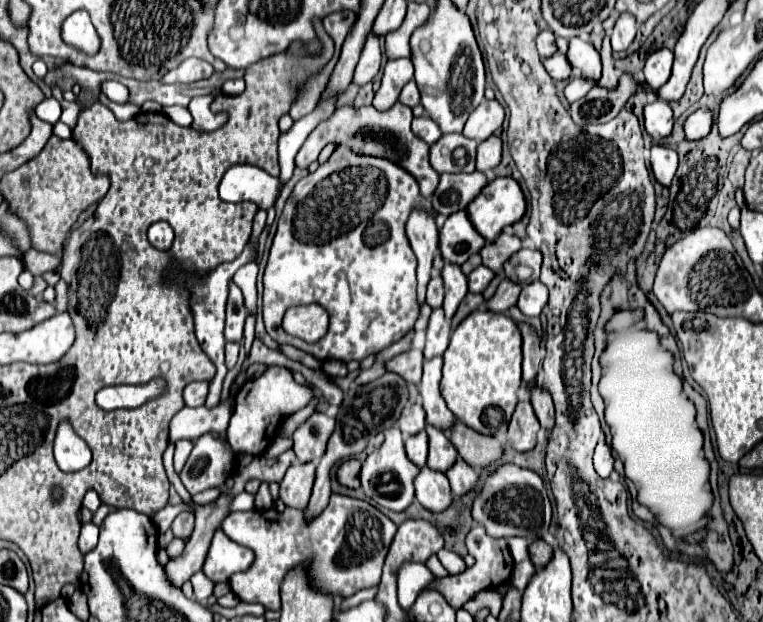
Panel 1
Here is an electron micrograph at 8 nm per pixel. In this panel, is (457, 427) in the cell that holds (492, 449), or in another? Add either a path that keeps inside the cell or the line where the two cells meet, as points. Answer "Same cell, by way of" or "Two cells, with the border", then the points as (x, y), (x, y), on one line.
Same cell, by way of (475, 439)

